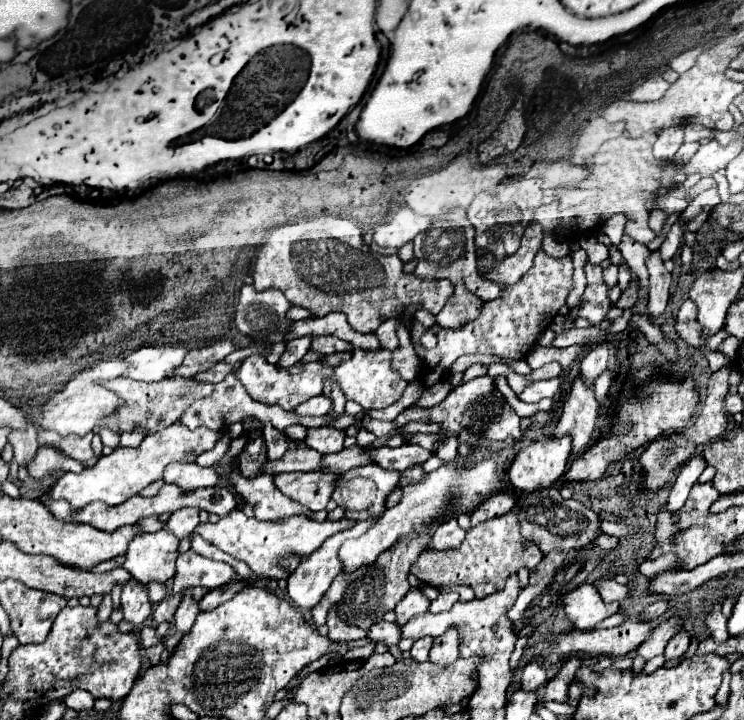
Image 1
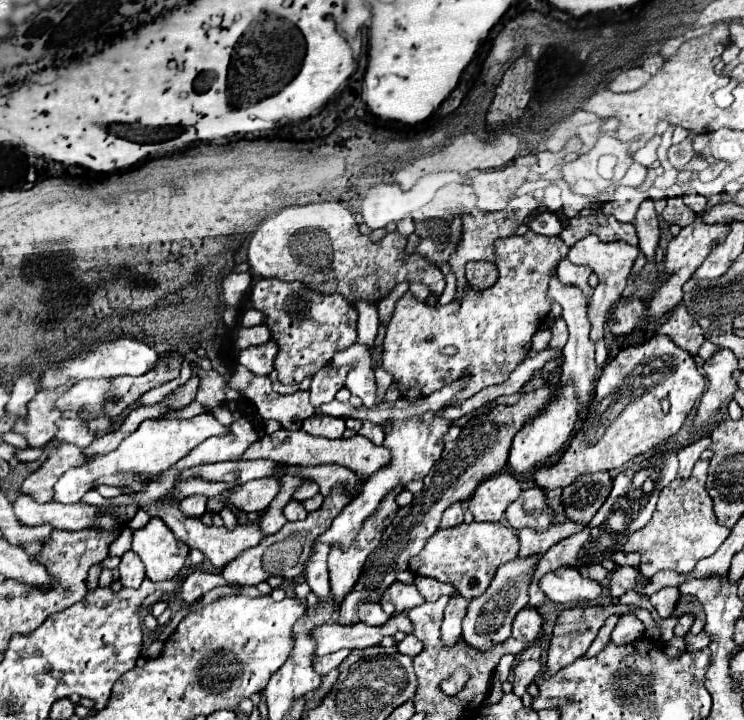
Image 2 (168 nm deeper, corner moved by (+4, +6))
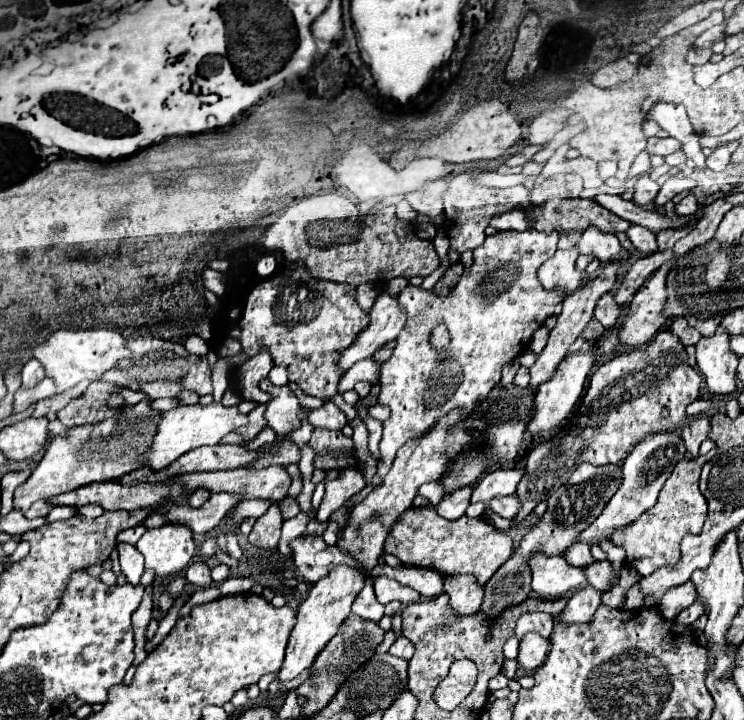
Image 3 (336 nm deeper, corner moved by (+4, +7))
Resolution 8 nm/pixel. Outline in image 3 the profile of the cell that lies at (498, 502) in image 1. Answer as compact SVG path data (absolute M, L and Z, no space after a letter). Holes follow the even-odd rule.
M496 469L486 473L480 483L474 487L472 493L472 503L476 501L484 501L486 503L486 515L490 515L492 511L488 509L488 503L492 497L498 495L514 495L520 479L522 479L522 469Z

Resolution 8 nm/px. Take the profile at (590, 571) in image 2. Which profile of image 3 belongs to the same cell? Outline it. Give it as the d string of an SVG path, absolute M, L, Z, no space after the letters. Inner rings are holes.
M574 543L564 551L564 559L574 565L574 567L586 567L590 563L594 563L592 555L590 555L590 545L588 543Z

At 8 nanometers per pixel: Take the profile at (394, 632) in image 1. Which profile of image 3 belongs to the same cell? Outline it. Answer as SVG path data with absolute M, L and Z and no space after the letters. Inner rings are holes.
M368 579L364 583L364 589L358 593L358 597L352 603L352 613L360 615L362 619L374 621L378 623L384 617L384 605L380 605L374 597L374 589L372 589L372 579Z

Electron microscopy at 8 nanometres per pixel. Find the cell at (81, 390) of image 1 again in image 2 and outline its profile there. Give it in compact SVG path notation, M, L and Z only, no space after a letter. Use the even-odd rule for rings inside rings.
M64 384L64 386L58 386L56 392L38 392L28 404L26 420L16 420L14 432L26 436L32 448L38 448L50 442L52 434L56 432L56 422L62 418L62 410L58 410L54 402L60 394L64 394L70 388L72 384Z

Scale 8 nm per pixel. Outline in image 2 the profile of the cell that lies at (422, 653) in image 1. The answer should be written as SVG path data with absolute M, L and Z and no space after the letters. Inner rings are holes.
M408 634L402 642L398 642L398 652L408 654L408 656L418 656L422 652L422 642L416 636Z

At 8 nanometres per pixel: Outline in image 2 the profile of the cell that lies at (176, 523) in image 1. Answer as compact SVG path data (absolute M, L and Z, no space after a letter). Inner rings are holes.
M188 496L180 502L180 510L184 516L200 518L206 512L206 502L208 502L206 496Z

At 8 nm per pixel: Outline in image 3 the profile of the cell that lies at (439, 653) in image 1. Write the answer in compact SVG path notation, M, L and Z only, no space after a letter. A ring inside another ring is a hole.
M450 575L444 579L444 591L450 595L450 607L456 615L474 615L480 611L484 587L474 575Z

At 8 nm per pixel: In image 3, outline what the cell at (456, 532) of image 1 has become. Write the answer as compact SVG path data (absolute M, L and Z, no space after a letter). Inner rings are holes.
M462 487L450 495L446 495L440 505L436 507L436 513L444 519L460 519L466 513L466 507L470 505L470 495L472 495L472 487Z

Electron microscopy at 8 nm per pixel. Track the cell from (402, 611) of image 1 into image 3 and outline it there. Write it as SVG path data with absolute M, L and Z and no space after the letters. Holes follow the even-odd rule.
M374 577L374 593L382 605L388 605L390 601L400 601L402 605L410 605L420 599L418 591L414 591L412 587L404 587L388 577Z

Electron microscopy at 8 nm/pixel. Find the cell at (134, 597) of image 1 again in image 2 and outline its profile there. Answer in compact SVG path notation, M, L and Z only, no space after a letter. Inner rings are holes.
M128 550L122 556L122 562L120 562L118 570L120 570L120 582L122 582L124 588L138 588L142 584L142 580L146 578L144 566L132 550Z

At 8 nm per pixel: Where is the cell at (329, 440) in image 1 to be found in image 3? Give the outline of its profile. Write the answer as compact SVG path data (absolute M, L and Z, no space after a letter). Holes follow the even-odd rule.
M326 403L320 409L312 409L308 421L312 427L324 427L324 429L336 429L336 431L348 423L344 411L334 403Z

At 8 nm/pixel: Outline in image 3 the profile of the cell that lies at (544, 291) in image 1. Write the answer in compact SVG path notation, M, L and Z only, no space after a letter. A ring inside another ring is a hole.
M536 229L526 231L500 231L484 241L478 249L474 249L472 267L462 273L460 281L448 295L438 296L431 290L424 290L419 286L408 285L400 295L400 305L408 313L408 321L396 339L396 349L392 357L382 365L380 375L380 397L378 403L390 407L390 417L384 421L384 433L380 441L382 459L378 461L378 475L384 479L392 467L396 451L408 441L422 433L426 433L438 417L446 415L454 407L466 407L472 411L476 407L478 397L486 397L492 387L500 381L500 371L506 361L516 359L526 343L530 341L532 333L544 325L544 321L554 313L554 307L562 303L562 295L558 291L546 291L538 281L538 267L554 255L558 243L556 233L540 233ZM444 323L450 333L450 345L442 351L432 349L430 335L432 327Z

